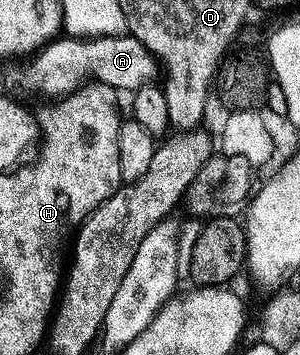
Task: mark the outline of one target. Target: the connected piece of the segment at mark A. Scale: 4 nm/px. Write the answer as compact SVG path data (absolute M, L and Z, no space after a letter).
M61 37L49 43L18 77L21 85L38 94L61 99L87 83L110 86L120 93L135 93L159 76L160 66L146 47L135 37L71 38Z

